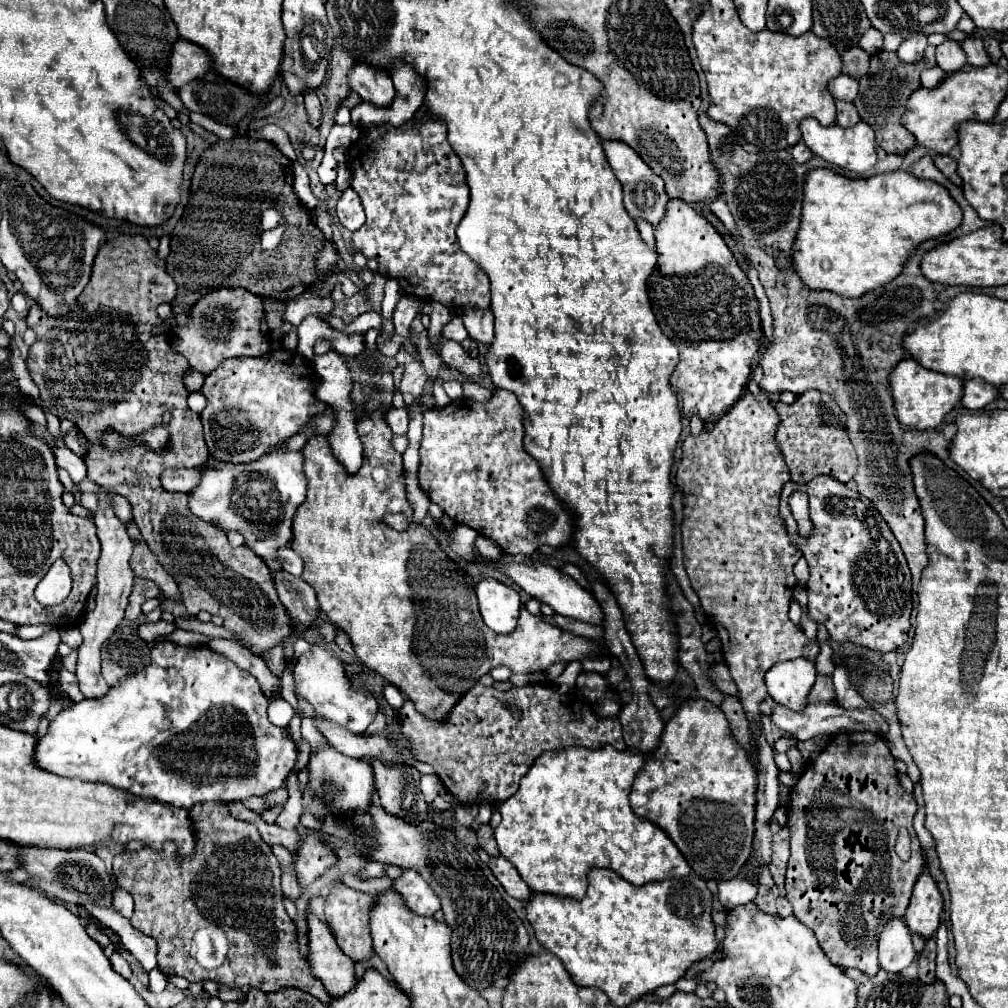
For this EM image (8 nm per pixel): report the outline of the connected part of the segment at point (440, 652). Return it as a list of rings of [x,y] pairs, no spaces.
[[[380,405],[372,415],[366,413],[356,421],[364,447],[362,467],[356,475],[344,475],[344,467],[332,459],[328,435],[314,435],[308,439],[302,449],[308,495],[292,519],[292,551],[304,561],[302,579],[316,591],[318,603],[328,619],[348,633],[358,659],[372,671],[380,673],[388,683],[396,685],[414,701],[422,715],[444,719],[454,703],[494,667],[508,667],[512,673],[528,675],[546,671],[556,663],[606,657],[590,639],[568,633],[540,615],[532,615],[526,607],[520,609],[518,627],[512,633],[494,633],[484,625],[478,605],[472,605],[472,601],[476,601],[474,579],[442,551],[436,537],[420,525],[410,525],[400,533],[382,521],[384,515],[392,513],[412,517],[412,505],[404,495],[404,461],[392,447],[394,433],[384,419],[390,407],[392,405]]]

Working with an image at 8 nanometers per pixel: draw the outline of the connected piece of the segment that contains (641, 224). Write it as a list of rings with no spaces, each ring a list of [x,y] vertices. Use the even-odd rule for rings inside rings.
[[[638,219],[636,221],[636,225],[638,225],[638,231],[640,231],[640,237],[646,241],[646,245],[654,251],[656,249],[656,241],[654,241],[654,227],[650,225],[650,223],[646,223],[646,221],[642,221],[642,219]]]

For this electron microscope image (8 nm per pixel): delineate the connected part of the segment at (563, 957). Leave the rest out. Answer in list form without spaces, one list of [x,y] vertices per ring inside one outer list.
[[[594,867],[588,871],[588,891],[582,899],[574,899],[574,897],[556,897],[556,895],[550,895],[550,893],[532,893],[532,899],[526,903],[526,917],[534,929],[534,935],[540,943],[542,949],[550,951],[552,955],[556,955],[566,971],[570,973],[570,977],[574,979],[576,985],[580,987],[598,987],[602,989],[610,1001],[616,1005],[616,1007],[626,1007],[628,1003],[636,1001],[638,997],[646,995],[646,993],[652,993],[656,987],[660,985],[668,985],[668,983],[674,983],[676,979],[680,979],[684,975],[684,971],[698,959],[704,959],[704,957],[710,957],[714,951],[716,951],[716,939],[714,939],[714,923],[712,923],[712,893],[710,889],[706,887],[704,879],[700,879],[698,875],[688,875],[684,879],[666,879],[666,881],[652,881],[652,883],[646,883],[642,887],[636,887],[636,885],[630,885],[628,881],[624,881],[618,873],[614,873],[612,869],[602,869],[602,867]]]

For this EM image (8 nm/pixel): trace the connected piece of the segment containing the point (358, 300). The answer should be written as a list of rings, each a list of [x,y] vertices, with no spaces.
[[[376,273],[376,281],[372,285],[368,285],[368,289],[366,289],[368,297],[364,297],[362,293],[354,293],[348,297],[342,292],[340,285],[336,285],[331,292],[334,301],[332,315],[340,317],[348,325],[366,311],[380,313],[380,303],[384,299],[384,283],[386,283],[386,279],[380,273]]]

